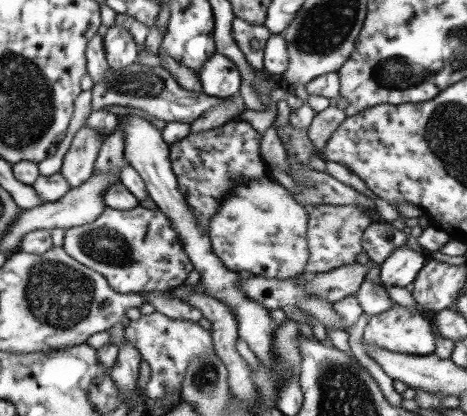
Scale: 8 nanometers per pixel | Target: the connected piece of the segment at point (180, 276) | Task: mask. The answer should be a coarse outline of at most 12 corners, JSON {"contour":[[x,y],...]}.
{"contour":[[105,207],[66,229],[68,256],[119,294],[194,270],[158,208]]}

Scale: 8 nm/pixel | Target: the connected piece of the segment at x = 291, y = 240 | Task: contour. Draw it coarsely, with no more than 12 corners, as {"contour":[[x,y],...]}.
{"contour":[[236,183],[208,235],[228,271],[285,280],[309,258],[304,206]]}

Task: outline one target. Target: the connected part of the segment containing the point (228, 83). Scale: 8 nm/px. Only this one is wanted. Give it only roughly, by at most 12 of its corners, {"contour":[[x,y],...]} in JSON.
{"contour":[[218,52],[198,75],[203,92],[220,99],[238,93],[234,62]]}

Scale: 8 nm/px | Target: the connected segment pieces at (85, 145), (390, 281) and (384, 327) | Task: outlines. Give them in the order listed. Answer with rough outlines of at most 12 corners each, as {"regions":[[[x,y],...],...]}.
{"regions":[[[75,133],[59,172],[71,188],[95,172],[101,134]],[[398,247],[380,266],[382,285],[407,288],[428,260]],[[396,304],[372,315],[366,344],[390,352],[434,353],[438,334],[416,310]]]}

